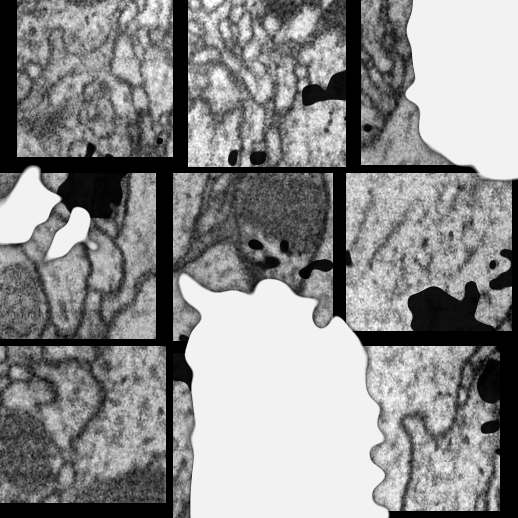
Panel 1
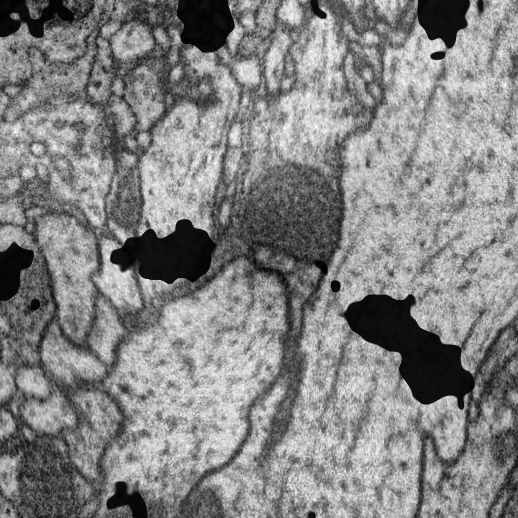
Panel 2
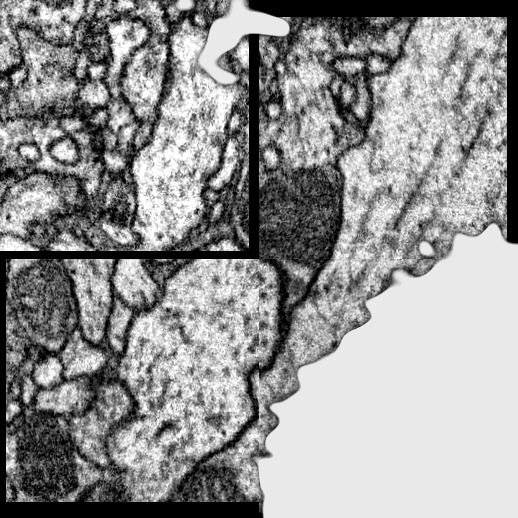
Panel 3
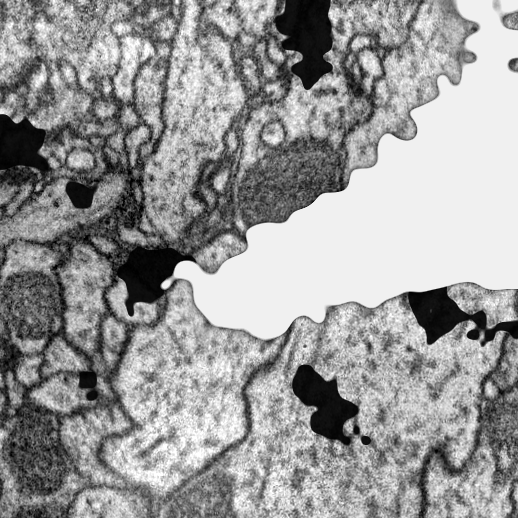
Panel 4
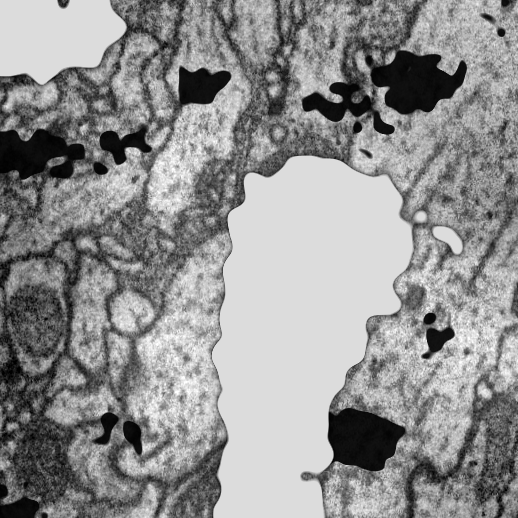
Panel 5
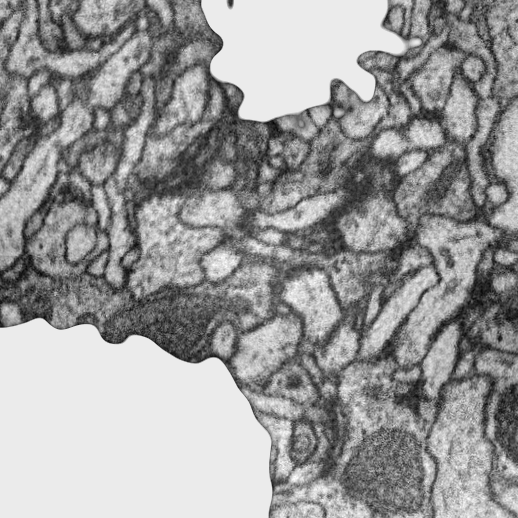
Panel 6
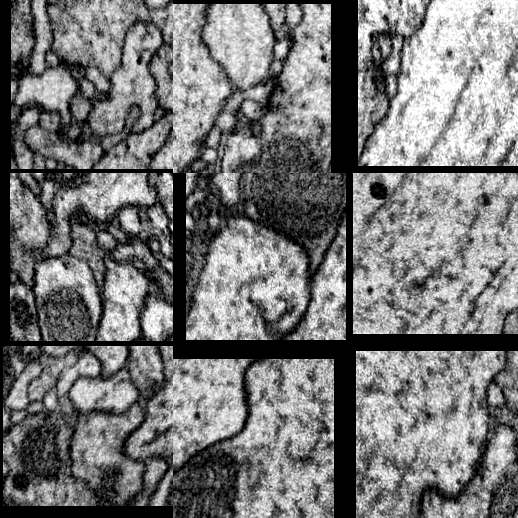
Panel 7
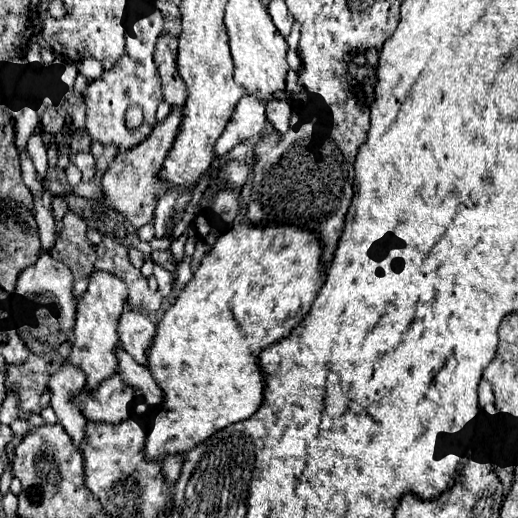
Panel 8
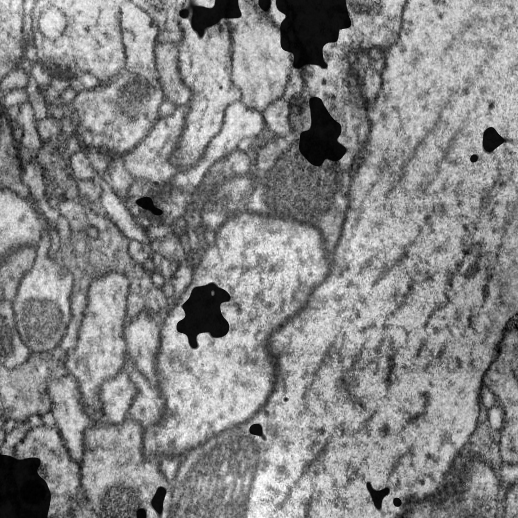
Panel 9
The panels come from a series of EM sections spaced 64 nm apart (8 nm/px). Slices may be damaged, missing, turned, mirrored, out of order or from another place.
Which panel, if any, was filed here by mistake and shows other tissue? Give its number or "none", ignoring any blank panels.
6

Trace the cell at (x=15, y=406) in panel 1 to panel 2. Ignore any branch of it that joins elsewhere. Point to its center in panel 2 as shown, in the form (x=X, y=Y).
(x=61, y=413)

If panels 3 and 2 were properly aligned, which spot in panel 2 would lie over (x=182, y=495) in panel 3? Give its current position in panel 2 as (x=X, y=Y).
(x=179, y=510)

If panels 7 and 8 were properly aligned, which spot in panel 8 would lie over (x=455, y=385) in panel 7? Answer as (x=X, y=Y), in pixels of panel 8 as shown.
(x=446, y=380)

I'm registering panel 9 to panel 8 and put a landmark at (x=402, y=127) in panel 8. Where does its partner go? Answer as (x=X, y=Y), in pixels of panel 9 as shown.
(x=404, y=127)

